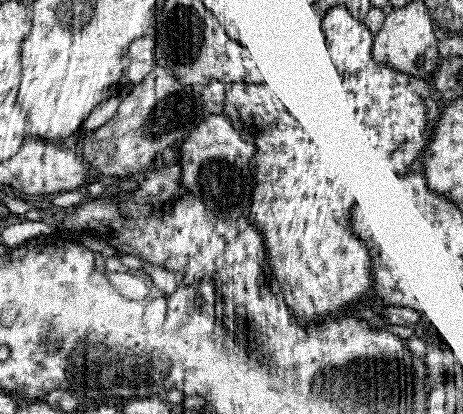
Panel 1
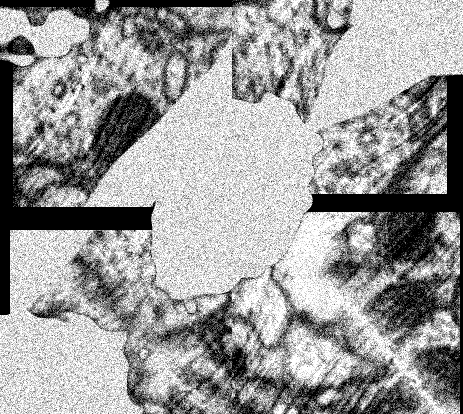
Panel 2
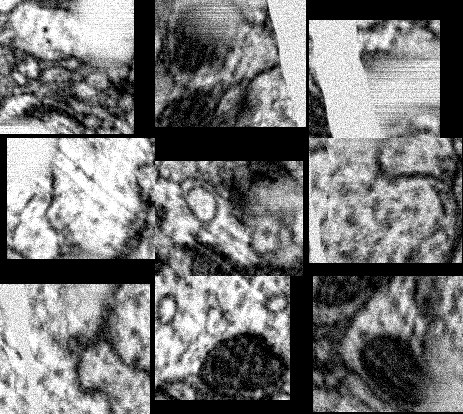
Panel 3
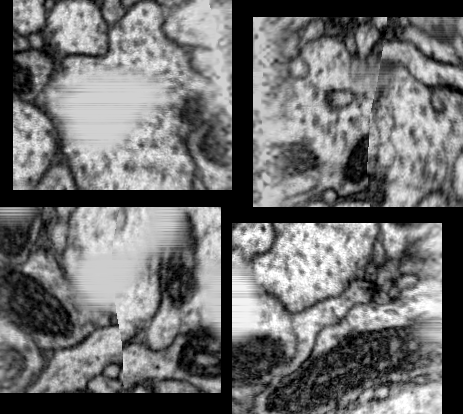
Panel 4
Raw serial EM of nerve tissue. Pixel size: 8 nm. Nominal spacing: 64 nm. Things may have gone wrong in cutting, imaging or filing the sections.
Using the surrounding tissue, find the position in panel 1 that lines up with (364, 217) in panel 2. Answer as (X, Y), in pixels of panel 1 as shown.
(142, 25)

